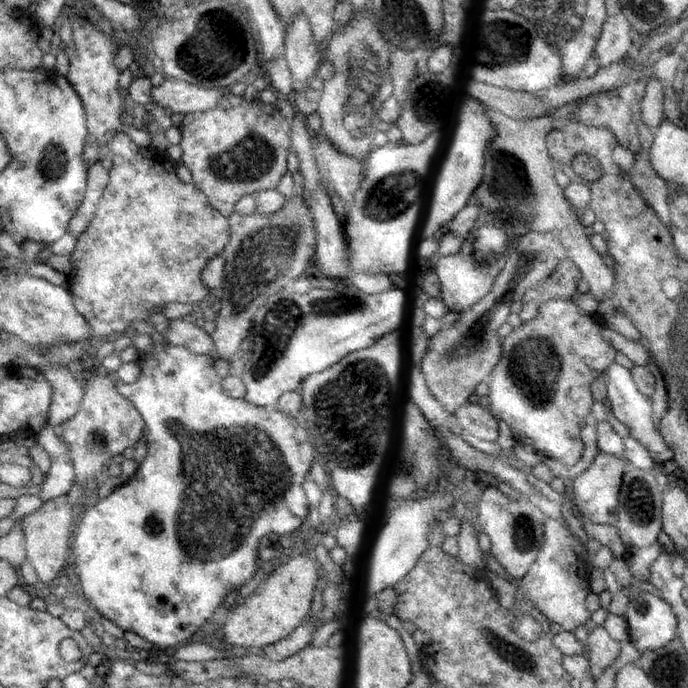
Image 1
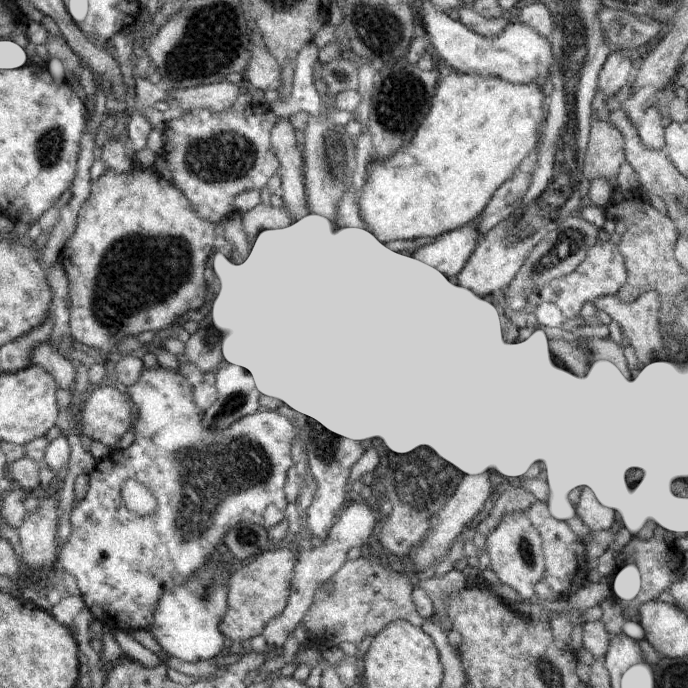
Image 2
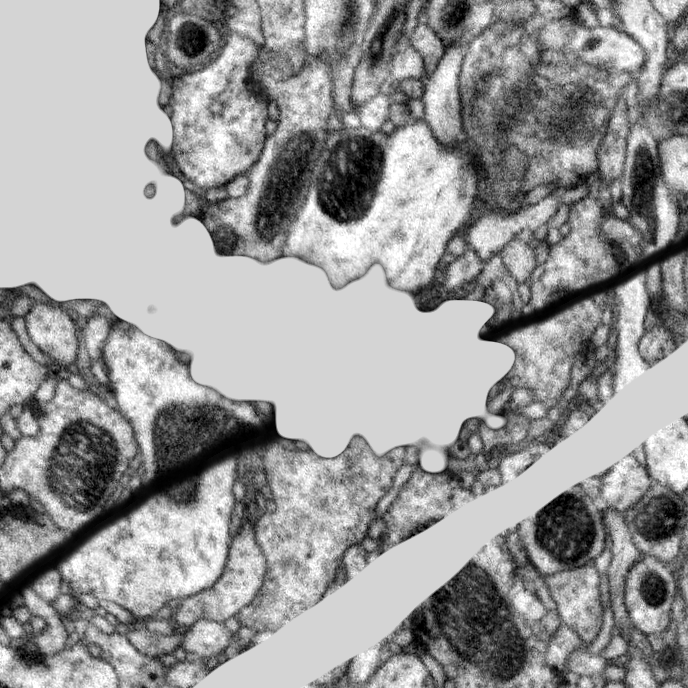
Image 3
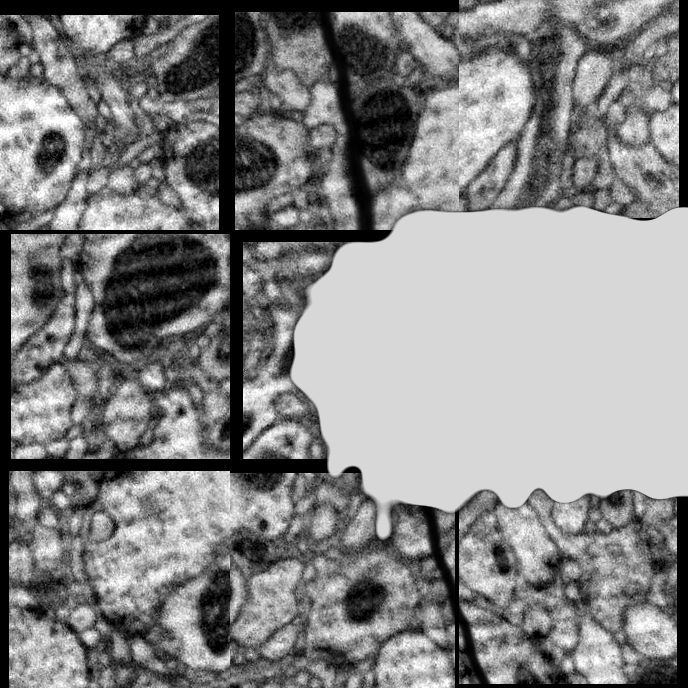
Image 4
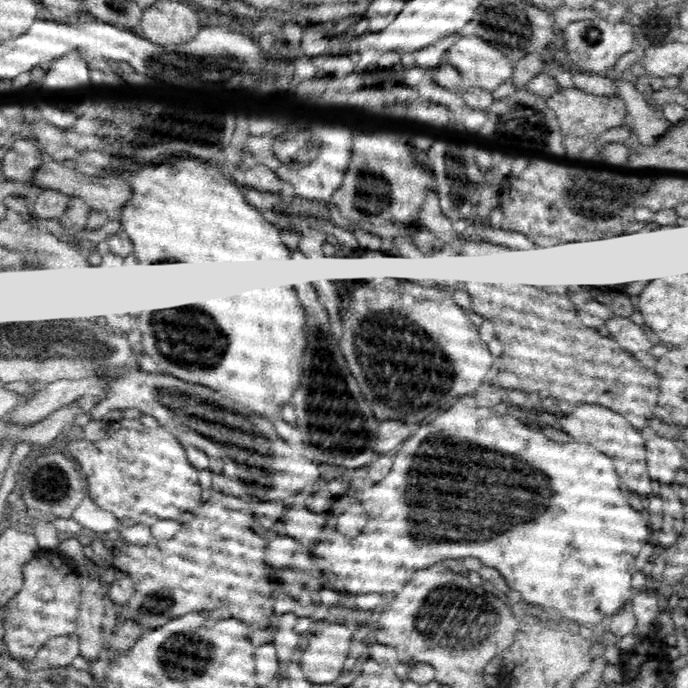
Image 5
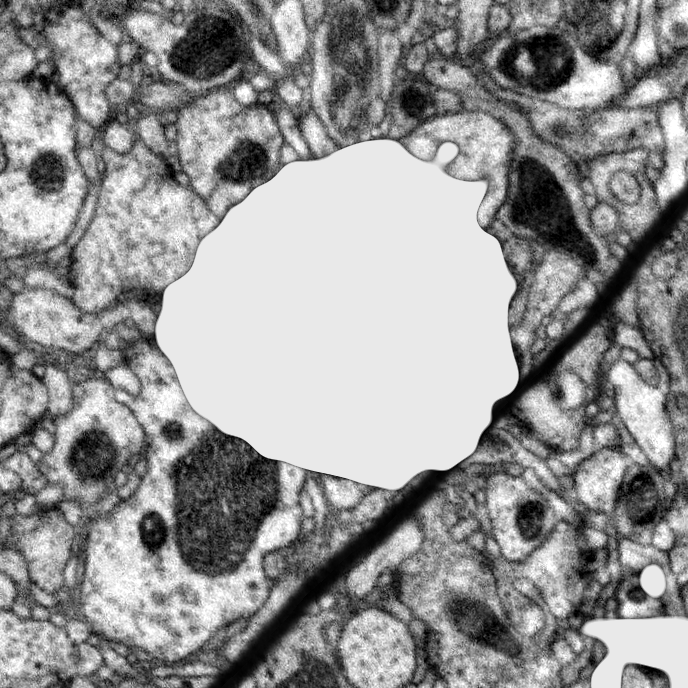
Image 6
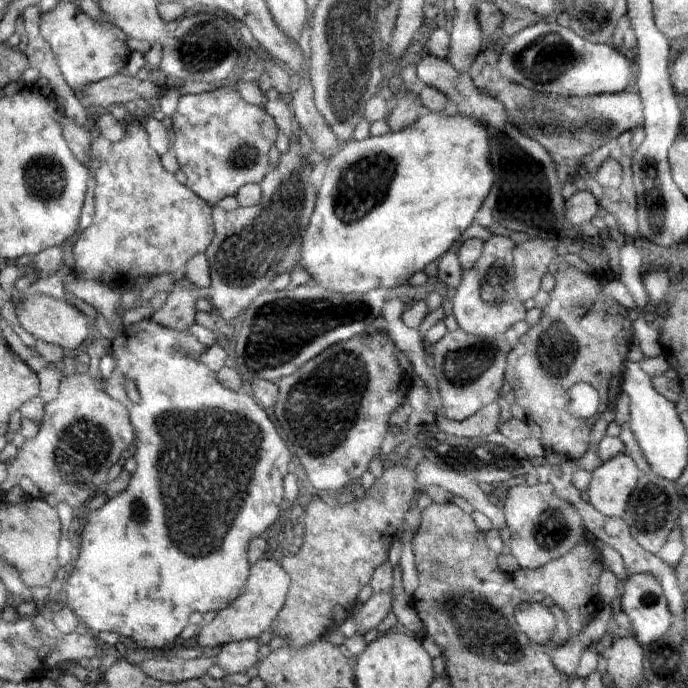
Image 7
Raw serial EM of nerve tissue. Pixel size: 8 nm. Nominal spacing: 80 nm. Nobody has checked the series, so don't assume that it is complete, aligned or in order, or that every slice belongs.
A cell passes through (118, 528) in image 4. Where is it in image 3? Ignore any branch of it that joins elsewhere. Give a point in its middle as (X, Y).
(146, 526)

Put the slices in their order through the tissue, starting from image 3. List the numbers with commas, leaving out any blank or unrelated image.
3, 5, 7, 6, 1, 2, 4

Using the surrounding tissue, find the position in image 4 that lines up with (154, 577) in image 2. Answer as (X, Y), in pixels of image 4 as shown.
(170, 587)

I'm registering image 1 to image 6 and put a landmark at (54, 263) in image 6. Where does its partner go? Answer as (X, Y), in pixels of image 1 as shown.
(58, 261)

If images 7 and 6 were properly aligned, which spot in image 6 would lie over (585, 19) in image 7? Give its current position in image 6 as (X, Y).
(596, 29)

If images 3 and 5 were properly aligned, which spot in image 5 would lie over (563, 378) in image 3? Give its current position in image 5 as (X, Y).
(408, 107)

